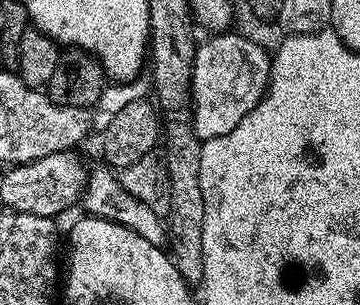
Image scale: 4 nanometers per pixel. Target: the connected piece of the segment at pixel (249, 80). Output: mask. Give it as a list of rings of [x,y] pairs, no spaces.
[[[224,31],[208,36],[208,41],[198,42],[195,51],[190,104],[195,105],[193,128],[200,142],[233,131],[233,127],[257,107],[271,81],[272,54],[266,53],[253,38],[235,32]]]

